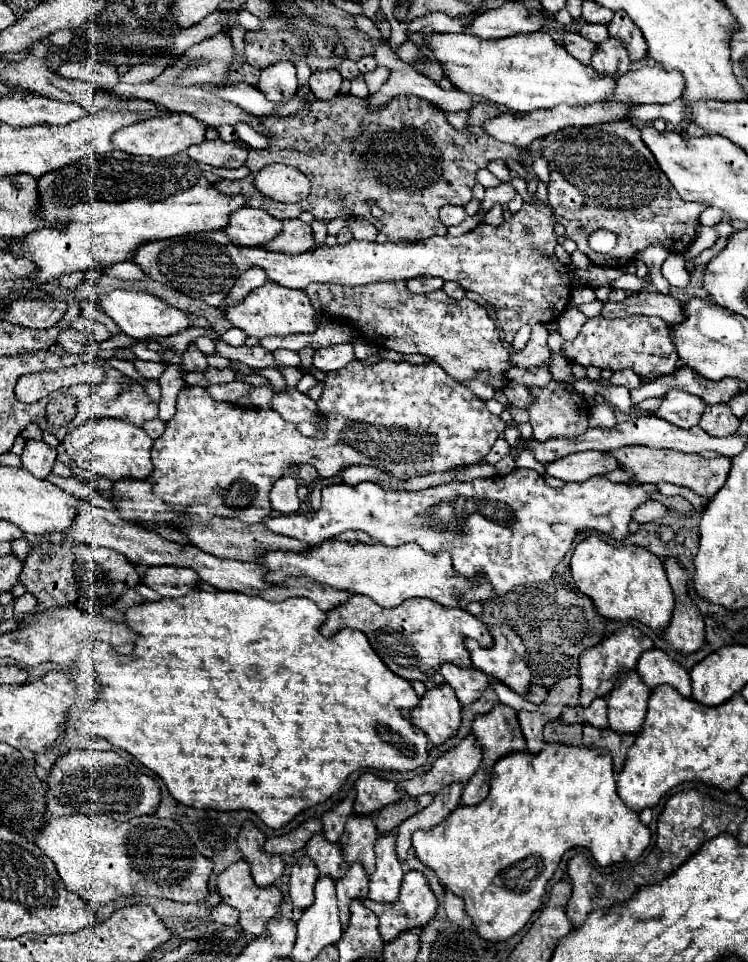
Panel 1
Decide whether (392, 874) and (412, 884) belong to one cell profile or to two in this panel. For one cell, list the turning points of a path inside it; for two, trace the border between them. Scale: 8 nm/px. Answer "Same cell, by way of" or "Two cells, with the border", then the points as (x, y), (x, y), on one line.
Two cells, with the border (367, 897), (368, 899), (374, 900), (378, 903), (392, 904), (393, 902), (396, 902), (399, 899), (400, 889), (402, 886), (402, 881), (405, 872)

